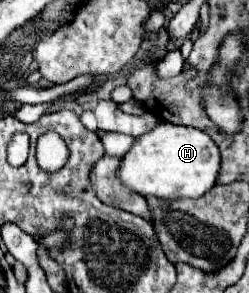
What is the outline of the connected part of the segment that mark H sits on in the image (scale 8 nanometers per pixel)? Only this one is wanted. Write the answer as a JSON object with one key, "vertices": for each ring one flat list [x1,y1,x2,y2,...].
{"vertices":[[160,122,150,132,134,138,132,148,120,160,116,176,124,188,144,198,156,196,160,200,180,200,180,198,198,198,206,190,210,190,216,184,218,168,220,168,220,152,206,132,192,126,176,126,170,122]]}

